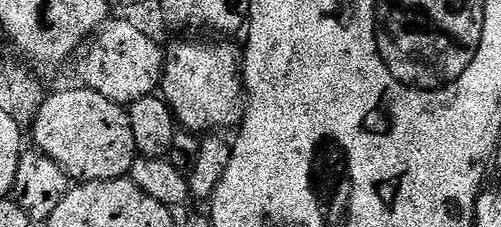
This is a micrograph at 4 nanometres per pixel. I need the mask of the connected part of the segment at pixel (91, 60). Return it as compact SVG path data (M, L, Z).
M112 18L95 33L79 60L83 87L94 89L115 104L131 106L134 102L153 95L161 87L166 52L130 21Z

